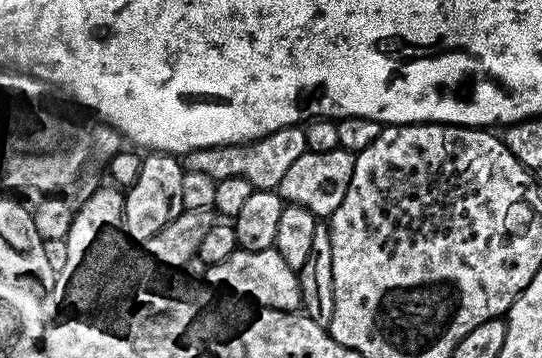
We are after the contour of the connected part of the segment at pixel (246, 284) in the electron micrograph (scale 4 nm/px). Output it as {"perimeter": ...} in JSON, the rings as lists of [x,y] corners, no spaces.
{"perimeter":[[[237,249],[233,255],[226,257],[226,261],[218,261],[218,265],[204,267],[202,273],[205,281],[213,287],[211,288],[213,292],[229,291],[230,294],[240,298],[237,300],[247,301],[256,307],[269,307],[275,311],[301,310],[299,274],[290,269],[290,265],[286,265],[286,261],[282,261],[282,257],[274,249],[271,251]]]}

